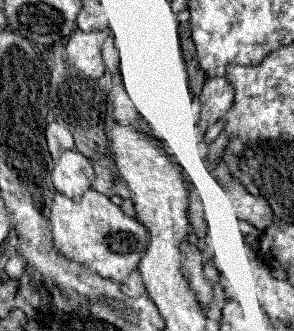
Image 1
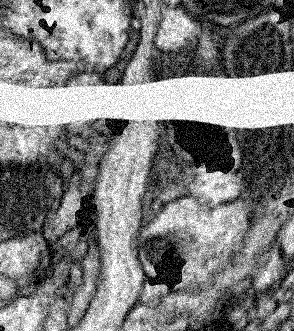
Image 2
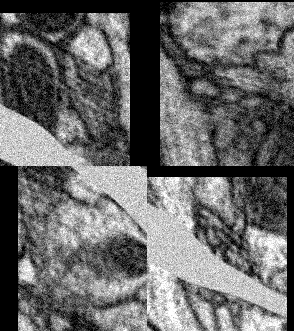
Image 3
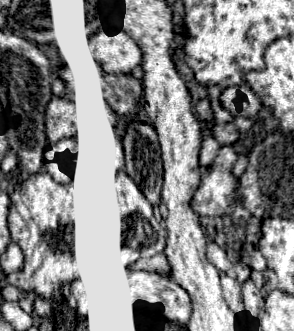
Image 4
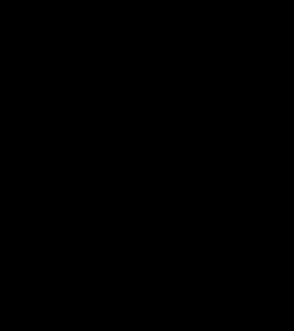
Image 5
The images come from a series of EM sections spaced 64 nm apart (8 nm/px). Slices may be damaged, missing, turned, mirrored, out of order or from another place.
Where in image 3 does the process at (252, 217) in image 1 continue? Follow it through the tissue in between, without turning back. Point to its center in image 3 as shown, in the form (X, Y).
(214, 190)

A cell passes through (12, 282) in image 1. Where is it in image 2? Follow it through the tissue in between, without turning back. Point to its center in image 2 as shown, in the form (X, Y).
(265, 305)

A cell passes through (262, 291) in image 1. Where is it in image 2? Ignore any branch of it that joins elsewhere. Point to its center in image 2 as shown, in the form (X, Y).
(19, 324)

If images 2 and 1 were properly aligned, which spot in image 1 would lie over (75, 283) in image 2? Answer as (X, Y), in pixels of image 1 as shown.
(211, 277)

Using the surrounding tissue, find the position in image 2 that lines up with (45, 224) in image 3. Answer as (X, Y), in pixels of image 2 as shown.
(262, 221)

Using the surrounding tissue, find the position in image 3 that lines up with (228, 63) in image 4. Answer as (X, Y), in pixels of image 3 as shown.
(233, 44)

